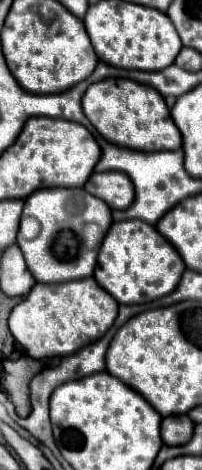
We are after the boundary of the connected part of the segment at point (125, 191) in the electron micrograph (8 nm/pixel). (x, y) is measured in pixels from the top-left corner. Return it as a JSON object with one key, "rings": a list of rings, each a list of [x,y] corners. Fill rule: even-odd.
{"rings":[[[121,171],[93,173],[85,183],[85,191],[103,199],[111,209],[125,209],[133,201],[133,183]]]}

